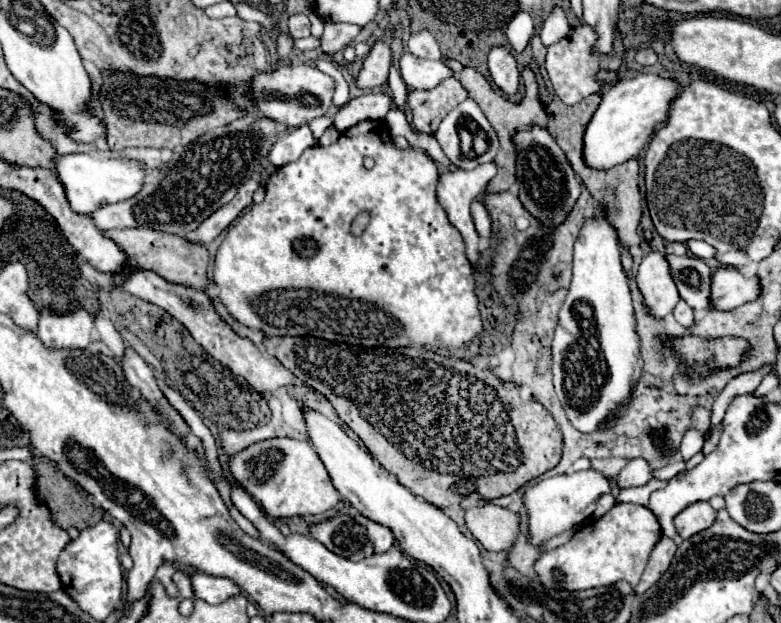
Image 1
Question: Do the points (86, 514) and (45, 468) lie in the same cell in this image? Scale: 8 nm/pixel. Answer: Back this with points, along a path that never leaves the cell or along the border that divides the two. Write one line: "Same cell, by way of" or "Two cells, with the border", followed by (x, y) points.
Same cell, by way of (59, 499)

